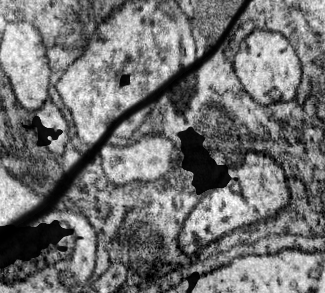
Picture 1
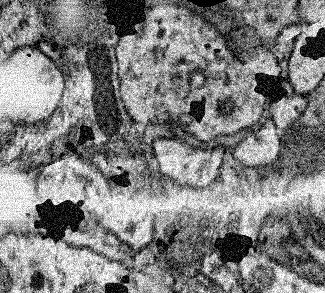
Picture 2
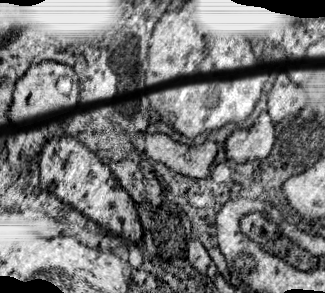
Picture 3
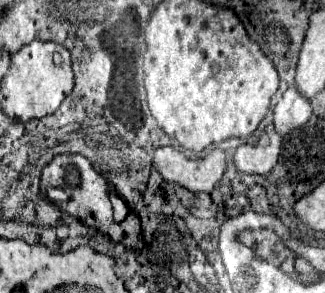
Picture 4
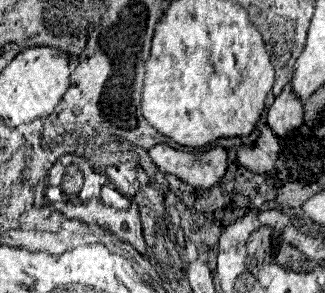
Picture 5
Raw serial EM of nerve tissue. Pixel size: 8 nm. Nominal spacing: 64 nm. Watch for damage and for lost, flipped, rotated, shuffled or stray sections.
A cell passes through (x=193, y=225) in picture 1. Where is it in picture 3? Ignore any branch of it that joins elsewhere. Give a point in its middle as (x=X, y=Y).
(x=81, y=178)

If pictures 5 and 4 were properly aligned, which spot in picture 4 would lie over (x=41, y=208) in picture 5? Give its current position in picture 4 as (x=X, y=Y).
(x=40, y=199)

